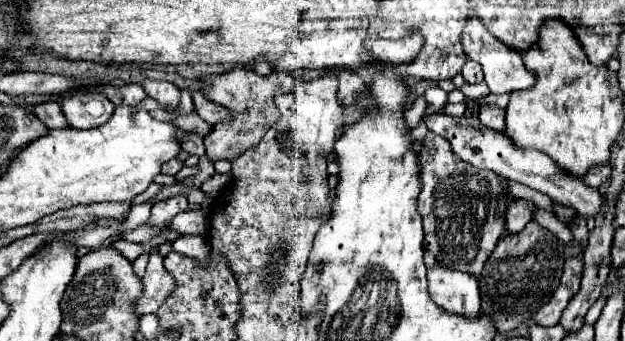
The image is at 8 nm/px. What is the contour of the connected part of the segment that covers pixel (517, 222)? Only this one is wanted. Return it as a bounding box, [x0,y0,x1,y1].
[506,199,536,233]

